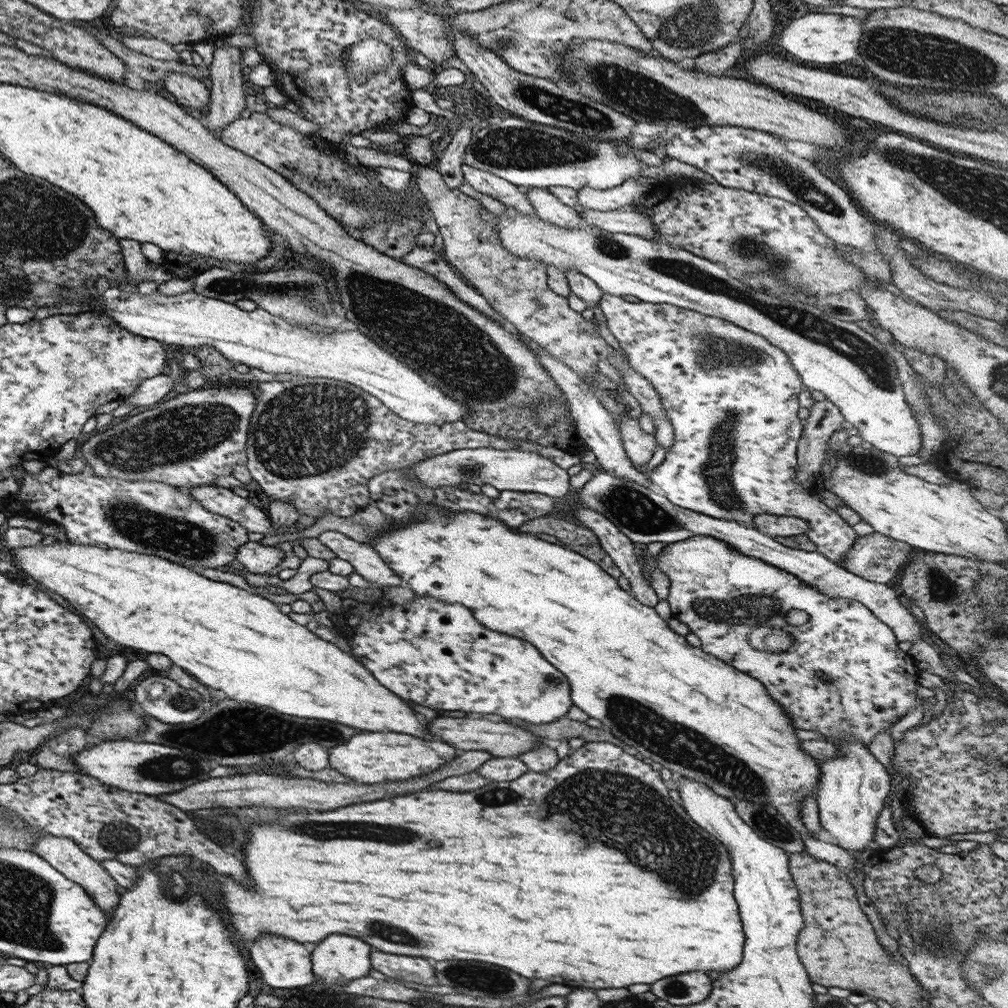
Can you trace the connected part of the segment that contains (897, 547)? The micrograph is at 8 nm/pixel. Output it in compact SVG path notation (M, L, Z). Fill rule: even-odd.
M875 531L870 535L856 537L844 555L842 567L869 582L887 584L898 568L906 564L917 551L904 541L894 540Z

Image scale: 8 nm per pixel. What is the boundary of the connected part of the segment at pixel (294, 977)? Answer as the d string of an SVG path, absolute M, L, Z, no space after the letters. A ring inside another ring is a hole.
M264 936L264 938L260 938L250 946L250 956L252 956L258 972L264 978L264 982L268 986L272 986L272 988L290 990L290 988L304 988L304 986L316 982L311 951L304 944L298 944L294 940L276 938L276 936Z

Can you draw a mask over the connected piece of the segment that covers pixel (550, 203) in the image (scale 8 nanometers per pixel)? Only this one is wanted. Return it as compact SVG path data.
M529 187L525 189L526 198L530 200L536 217L546 219L546 221L566 227L582 227L584 225L578 212L570 206L563 204L548 189L542 187Z

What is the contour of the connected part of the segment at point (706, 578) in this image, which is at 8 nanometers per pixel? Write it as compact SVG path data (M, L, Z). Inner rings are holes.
M694 536L680 542L667 544L659 555L650 556L648 554L639 557L638 565L640 565L642 575L648 579L649 583L652 581L650 572L650 567L652 565L657 566L666 574L670 580L670 594L667 601L669 602L673 617L687 624L690 632L698 635L698 638L700 638L702 642L702 650L706 651L706 653L712 654L716 658L722 658L724 663L730 664L730 666L736 668L736 670L740 670L766 685L768 695L770 695L776 703L780 703L780 705L784 707L784 711L792 717L792 725L794 725L796 729L818 732L829 739L854 737L858 742L870 745L877 734L889 730L894 722L898 722L901 718L904 718L912 708L918 708L918 706L922 706L926 701L922 699L916 691L918 690L918 686L920 686L920 683L918 683L918 680L920 680L918 677L920 670L916 665L916 660L898 647L898 640L894 632L892 632L892 629L881 620L878 620L878 618L868 610L868 607L860 604L860 602L851 599L831 600L824 594L817 592L813 587L807 586L804 582L801 582L802 580L796 578L794 574L790 574L786 572L786 570L780 570L780 568L776 568L776 566L772 566L772 564L768 564L768 562L758 560L758 558L740 554L740 552L738 552L736 548L732 548L730 544L726 544L724 541L718 540L718 538L712 538L712 536ZM794 609L807 612L809 614L809 620L800 626L791 625L786 622L786 612ZM758 628L768 628L768 630L780 628L780 630L784 630L784 632L790 634L792 644L790 644L789 649L781 652L772 652L772 650L768 649L758 650L748 641L748 633L754 632L754 630L758 630ZM818 672L828 674L832 680L830 680L830 682L822 682L822 680L818 678Z

